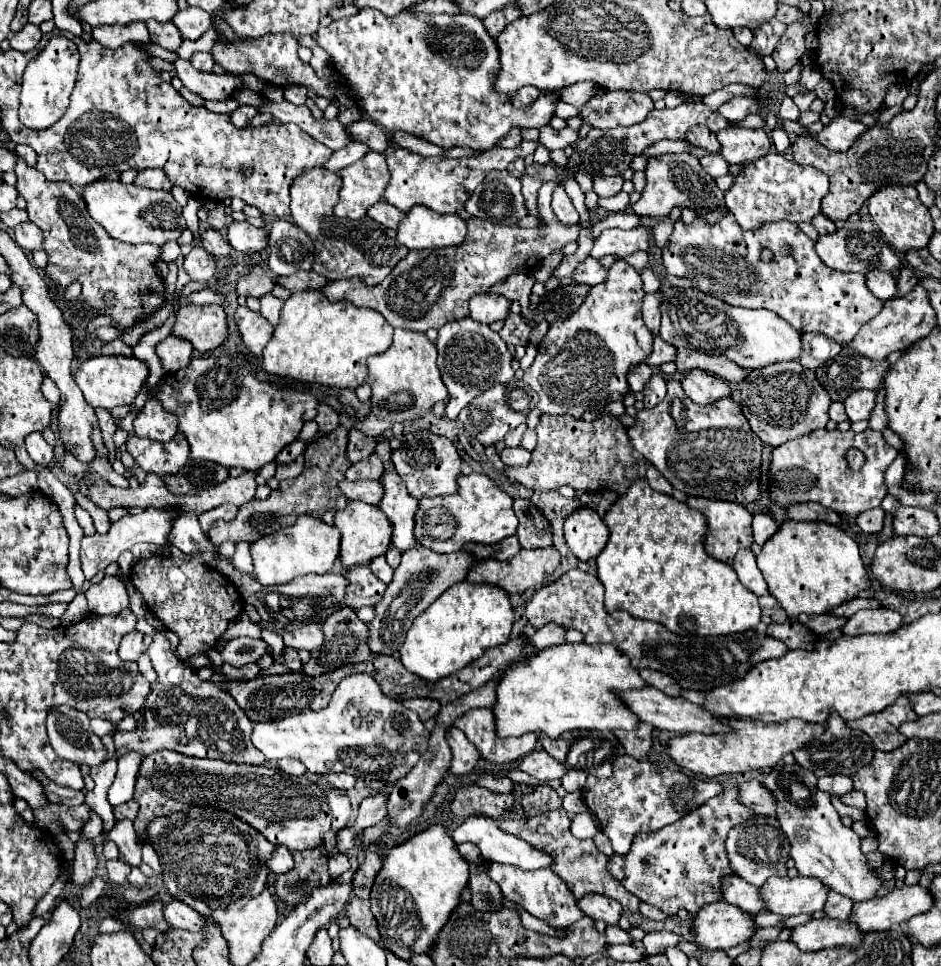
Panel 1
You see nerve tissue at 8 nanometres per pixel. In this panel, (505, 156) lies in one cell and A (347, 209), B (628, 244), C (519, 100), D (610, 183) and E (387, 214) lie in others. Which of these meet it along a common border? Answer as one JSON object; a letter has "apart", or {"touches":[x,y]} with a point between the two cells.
{"A":{"touches":[389,174]},"B":"apart","C":"apart","D":"apart","E":{"touches":[393,205]}}

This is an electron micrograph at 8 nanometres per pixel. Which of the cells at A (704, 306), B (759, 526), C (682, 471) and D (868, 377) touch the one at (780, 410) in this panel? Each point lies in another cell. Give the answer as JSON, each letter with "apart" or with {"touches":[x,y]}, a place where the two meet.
{"A":{"touches":[775,363]},"B":"apart","C":{"touches":[749,425]},"D":{"touches":[821,386]}}

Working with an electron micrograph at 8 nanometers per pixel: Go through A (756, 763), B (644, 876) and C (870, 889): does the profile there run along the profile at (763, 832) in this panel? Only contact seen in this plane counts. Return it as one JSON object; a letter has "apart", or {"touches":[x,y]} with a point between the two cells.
{"A":"apart","B":{"touches":[725,843]},"C":{"touches":[785,834]}}

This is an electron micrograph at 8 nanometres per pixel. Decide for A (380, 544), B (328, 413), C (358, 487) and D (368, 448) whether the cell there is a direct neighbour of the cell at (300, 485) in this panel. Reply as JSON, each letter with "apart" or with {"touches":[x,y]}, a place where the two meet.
{"A":{"touches":[343,507]},"B":{"touches":[328,432]},"C":{"touches":[341,490]},"D":{"touches":[346,449]}}

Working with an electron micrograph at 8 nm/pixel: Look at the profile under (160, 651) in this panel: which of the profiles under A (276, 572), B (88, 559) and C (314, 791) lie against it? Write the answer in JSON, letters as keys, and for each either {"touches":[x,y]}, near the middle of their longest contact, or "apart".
{"A":"apart","B":"apart","C":{"touches":[206,758]}}

